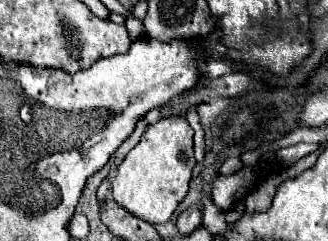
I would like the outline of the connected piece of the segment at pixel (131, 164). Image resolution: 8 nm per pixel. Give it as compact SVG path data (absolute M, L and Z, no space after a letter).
M170 116L150 124L142 140L126 154L118 166L118 174L112 180L112 198L122 208L150 224L168 222L188 192L188 182L196 164L192 138L194 130L184 116Z

